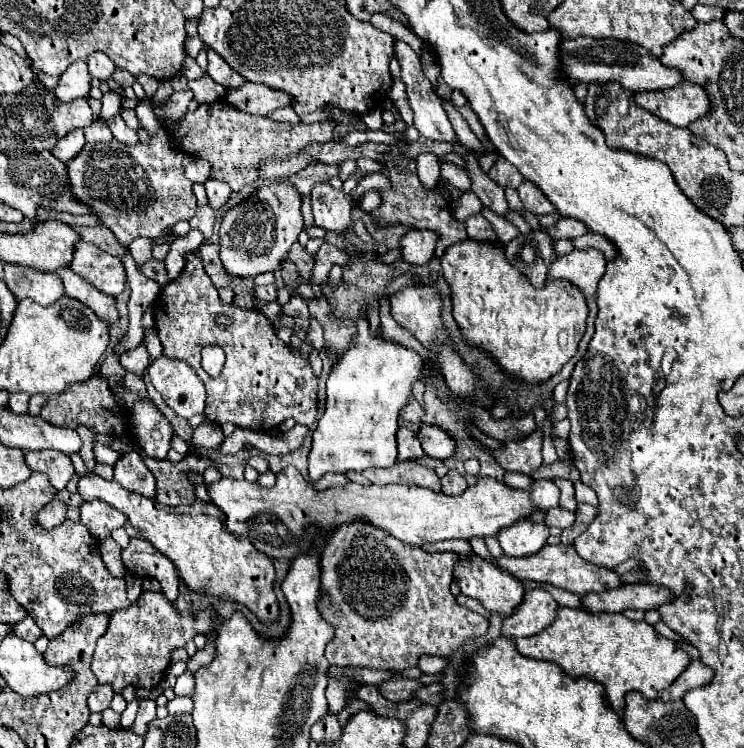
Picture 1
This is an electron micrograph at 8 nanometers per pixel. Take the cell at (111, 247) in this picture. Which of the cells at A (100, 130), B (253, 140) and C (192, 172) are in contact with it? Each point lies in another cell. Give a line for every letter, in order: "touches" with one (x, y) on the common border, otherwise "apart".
A: apart
B: apart
C: apart

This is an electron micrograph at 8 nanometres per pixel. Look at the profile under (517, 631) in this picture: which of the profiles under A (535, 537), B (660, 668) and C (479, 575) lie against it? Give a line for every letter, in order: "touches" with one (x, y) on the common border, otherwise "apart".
A: apart
B: touches (543, 630)
C: touches (516, 607)

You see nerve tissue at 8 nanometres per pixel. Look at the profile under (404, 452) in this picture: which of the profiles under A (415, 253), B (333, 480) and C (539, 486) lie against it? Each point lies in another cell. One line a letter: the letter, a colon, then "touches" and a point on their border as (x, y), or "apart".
A: apart
B: apart
C: apart

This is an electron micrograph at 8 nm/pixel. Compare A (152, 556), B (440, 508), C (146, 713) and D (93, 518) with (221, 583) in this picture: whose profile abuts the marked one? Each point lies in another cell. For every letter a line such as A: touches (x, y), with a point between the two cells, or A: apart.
A: touches (163, 555)
B: touches (239, 536)
C: apart
D: touches (109, 505)

